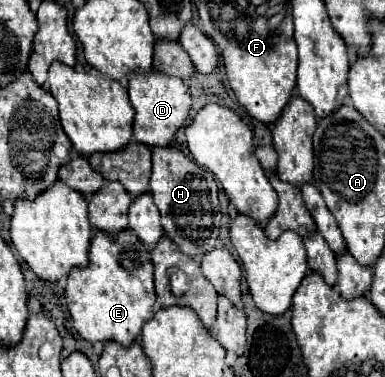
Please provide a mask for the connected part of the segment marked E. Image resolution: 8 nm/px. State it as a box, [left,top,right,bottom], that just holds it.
[66,231,156,347]

